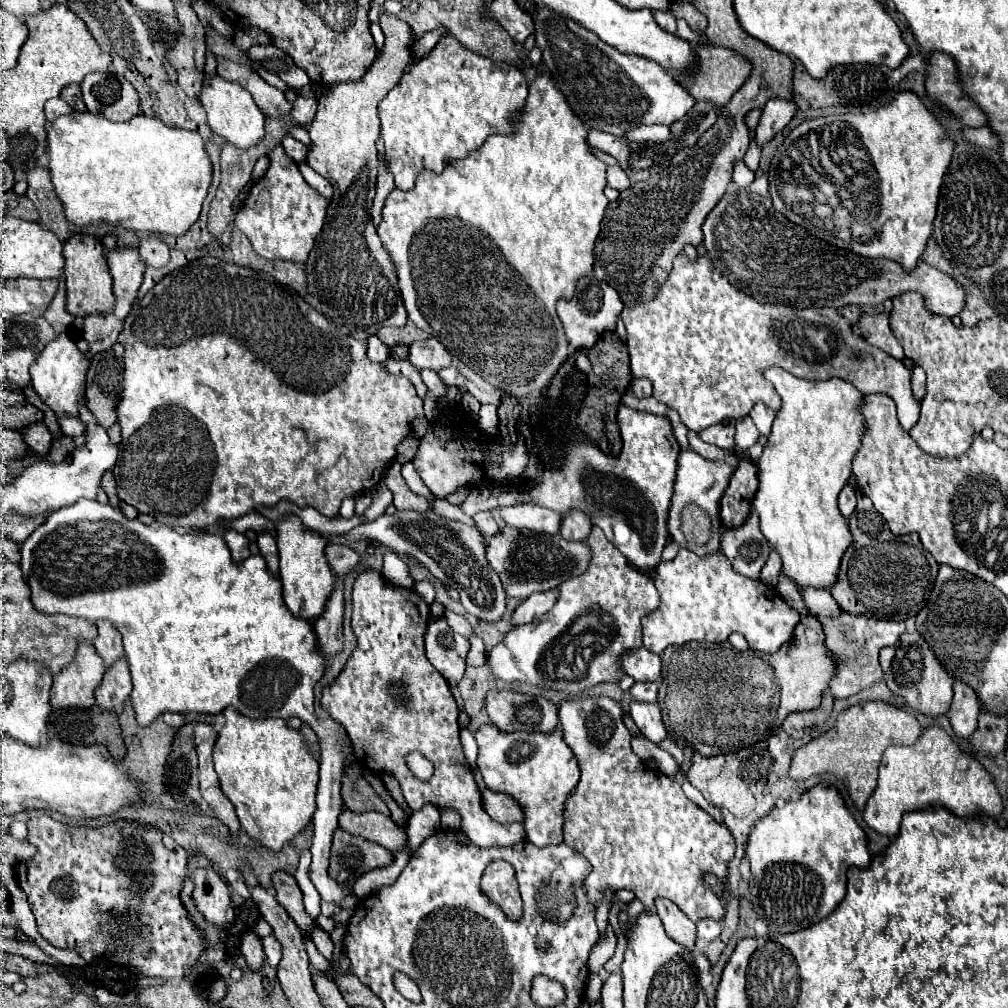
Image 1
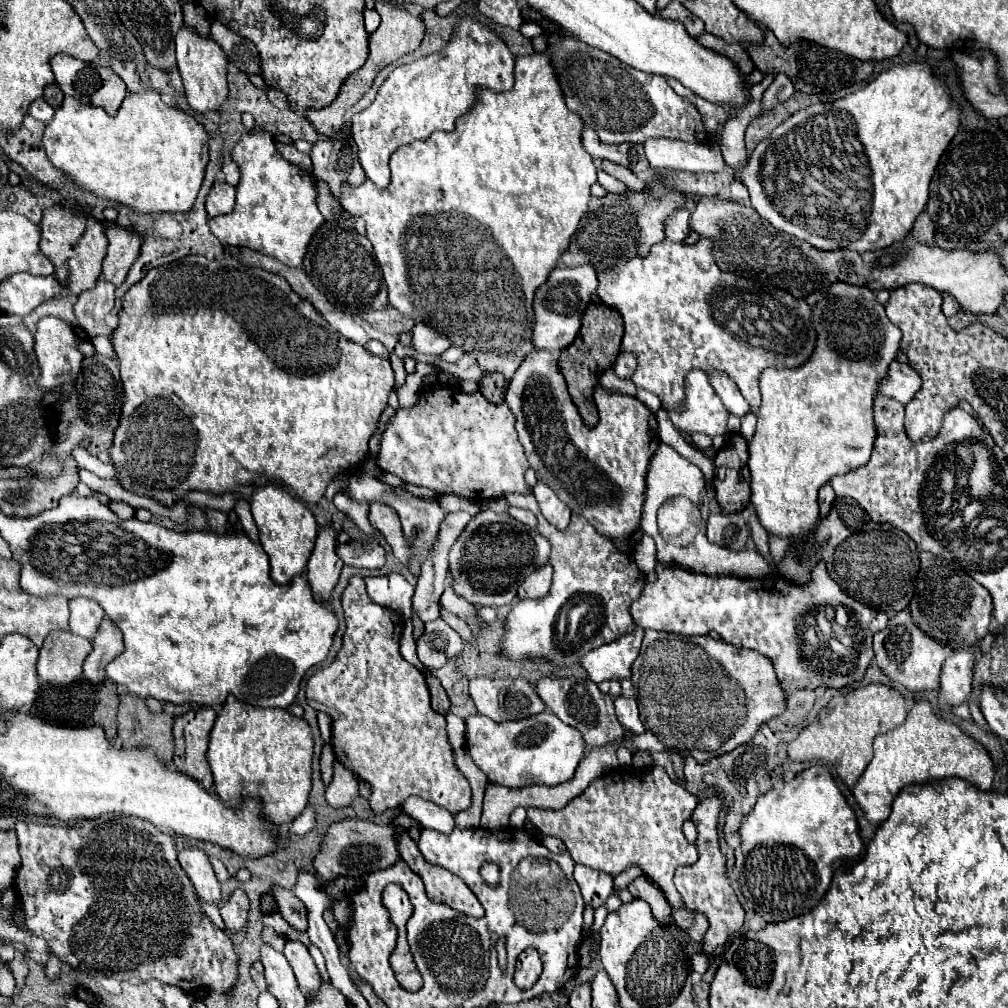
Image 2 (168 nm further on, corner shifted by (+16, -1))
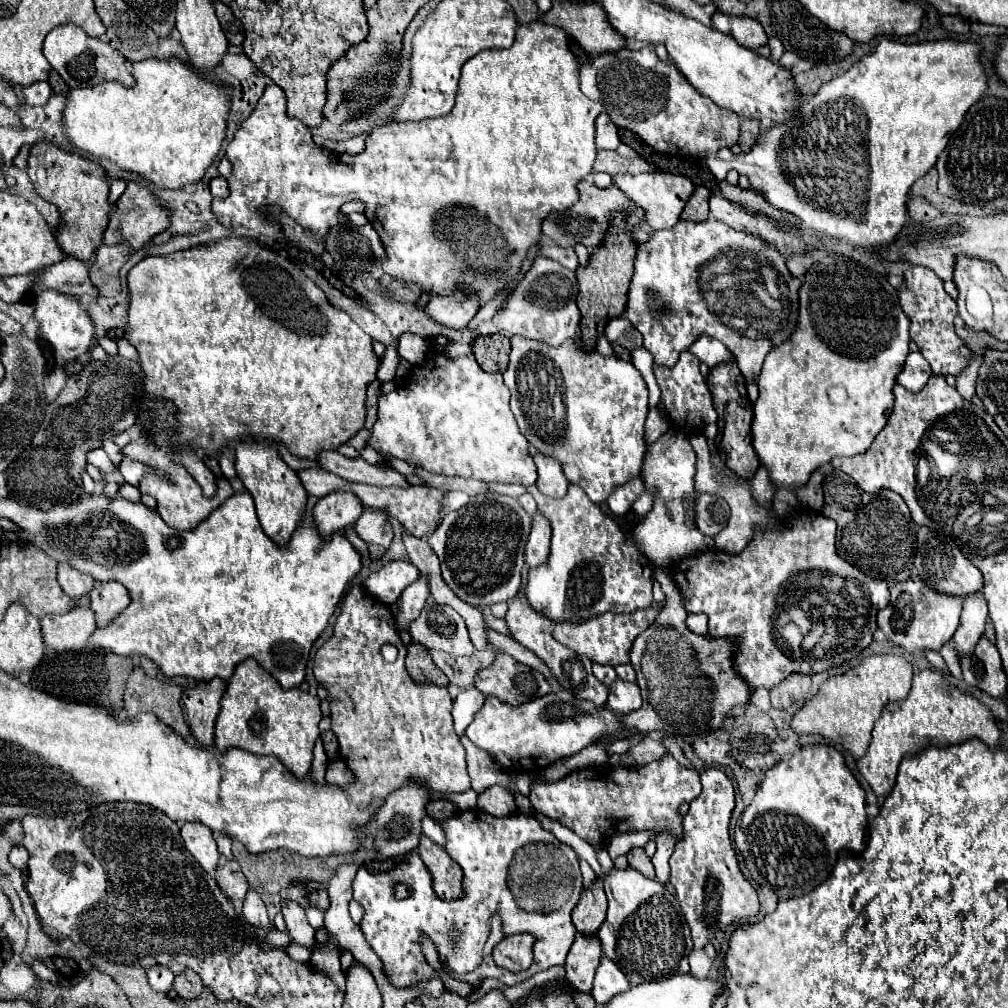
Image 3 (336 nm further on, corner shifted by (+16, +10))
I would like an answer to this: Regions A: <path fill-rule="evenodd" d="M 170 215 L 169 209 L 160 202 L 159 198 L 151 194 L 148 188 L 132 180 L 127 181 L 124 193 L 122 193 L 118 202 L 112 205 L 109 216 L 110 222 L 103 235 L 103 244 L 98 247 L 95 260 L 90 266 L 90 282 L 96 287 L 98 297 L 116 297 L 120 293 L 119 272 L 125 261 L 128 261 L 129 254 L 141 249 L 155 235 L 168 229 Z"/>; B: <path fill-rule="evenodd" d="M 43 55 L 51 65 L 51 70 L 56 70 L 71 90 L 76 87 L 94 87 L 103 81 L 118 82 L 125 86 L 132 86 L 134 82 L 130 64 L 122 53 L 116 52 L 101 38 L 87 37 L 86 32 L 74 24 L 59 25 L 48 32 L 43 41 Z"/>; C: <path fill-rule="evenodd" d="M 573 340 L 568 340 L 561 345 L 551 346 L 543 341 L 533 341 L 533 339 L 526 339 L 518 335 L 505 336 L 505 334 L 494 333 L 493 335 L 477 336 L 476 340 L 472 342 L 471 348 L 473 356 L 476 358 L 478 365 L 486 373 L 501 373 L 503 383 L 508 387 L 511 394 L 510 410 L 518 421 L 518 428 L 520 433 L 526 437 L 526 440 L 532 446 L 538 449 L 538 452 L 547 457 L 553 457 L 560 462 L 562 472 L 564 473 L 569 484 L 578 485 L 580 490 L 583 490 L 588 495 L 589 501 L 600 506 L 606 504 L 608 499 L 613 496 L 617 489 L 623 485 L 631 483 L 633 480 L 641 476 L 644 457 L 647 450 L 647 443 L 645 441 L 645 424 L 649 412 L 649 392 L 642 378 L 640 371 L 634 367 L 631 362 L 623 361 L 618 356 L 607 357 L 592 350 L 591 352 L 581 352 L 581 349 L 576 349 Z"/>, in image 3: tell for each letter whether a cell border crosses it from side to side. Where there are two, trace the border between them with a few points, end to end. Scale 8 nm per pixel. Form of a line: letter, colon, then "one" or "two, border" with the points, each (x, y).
A: two, border (102, 244), (124, 243), (130, 252)
B: one
C: two, border (509, 336), (508, 363), (501, 374)

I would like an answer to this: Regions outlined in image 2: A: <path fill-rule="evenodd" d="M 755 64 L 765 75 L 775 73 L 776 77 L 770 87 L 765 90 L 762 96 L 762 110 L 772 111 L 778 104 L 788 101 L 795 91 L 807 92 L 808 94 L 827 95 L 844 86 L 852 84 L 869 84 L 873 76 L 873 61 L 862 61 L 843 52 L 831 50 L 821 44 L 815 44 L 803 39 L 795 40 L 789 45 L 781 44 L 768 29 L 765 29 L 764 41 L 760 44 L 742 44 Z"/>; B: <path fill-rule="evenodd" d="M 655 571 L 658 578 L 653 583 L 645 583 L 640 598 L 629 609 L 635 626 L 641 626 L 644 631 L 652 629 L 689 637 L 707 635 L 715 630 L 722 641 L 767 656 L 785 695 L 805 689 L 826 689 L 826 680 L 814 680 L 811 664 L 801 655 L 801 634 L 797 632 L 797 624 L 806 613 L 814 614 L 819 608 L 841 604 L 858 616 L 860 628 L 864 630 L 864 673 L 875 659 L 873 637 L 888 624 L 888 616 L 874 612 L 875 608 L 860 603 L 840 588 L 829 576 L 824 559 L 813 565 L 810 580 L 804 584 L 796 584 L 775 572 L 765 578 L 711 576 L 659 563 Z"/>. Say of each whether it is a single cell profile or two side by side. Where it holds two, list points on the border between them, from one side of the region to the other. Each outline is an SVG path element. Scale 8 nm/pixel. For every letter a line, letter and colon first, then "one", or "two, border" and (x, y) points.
A: two, border (776, 74), (782, 72), (792, 82), (795, 90)
B: one

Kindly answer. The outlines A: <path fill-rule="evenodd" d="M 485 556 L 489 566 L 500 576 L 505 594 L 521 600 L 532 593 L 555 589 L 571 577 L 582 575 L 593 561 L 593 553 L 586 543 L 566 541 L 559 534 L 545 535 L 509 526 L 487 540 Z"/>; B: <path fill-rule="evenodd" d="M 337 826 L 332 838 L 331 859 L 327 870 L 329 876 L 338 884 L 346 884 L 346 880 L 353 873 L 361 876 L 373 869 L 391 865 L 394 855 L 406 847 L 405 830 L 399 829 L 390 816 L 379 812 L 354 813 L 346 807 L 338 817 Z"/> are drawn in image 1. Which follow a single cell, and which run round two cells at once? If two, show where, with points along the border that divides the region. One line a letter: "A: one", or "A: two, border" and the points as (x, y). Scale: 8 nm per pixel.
A: one
B: two, border (338, 827), (353, 835), (358, 835), (371, 842), (378, 843), (393, 855)

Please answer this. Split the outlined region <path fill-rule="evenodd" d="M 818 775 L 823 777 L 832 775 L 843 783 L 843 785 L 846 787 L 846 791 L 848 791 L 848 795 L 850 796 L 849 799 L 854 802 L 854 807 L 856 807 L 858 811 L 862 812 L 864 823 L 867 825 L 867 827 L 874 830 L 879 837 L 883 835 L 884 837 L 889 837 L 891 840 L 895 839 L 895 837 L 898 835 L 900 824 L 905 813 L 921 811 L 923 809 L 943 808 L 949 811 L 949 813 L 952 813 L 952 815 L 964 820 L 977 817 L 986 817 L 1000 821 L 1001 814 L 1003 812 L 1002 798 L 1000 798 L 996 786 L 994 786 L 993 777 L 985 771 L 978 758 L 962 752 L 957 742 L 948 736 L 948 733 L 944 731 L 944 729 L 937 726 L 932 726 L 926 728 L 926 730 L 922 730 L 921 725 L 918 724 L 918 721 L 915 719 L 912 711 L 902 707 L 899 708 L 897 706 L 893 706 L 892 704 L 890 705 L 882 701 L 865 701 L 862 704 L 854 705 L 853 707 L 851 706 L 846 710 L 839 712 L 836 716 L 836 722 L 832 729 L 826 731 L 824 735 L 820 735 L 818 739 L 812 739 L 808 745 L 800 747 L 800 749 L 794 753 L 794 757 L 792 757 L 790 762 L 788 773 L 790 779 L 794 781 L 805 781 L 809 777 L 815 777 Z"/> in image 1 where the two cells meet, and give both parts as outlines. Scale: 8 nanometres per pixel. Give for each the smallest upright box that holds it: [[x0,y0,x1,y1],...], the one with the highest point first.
[[788,701,922,811],[861,726,1003,840]]

